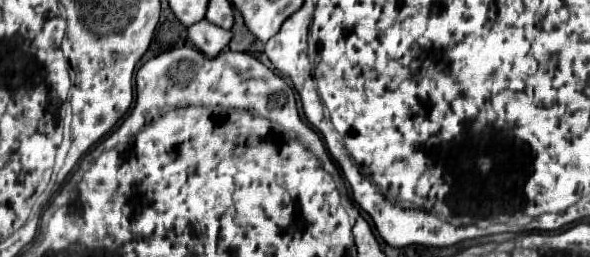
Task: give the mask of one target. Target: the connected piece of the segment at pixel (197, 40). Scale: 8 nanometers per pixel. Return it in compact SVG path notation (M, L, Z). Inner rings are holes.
M202 19L188 27L188 39L208 57L216 57L232 39L232 33L210 23L208 19Z

